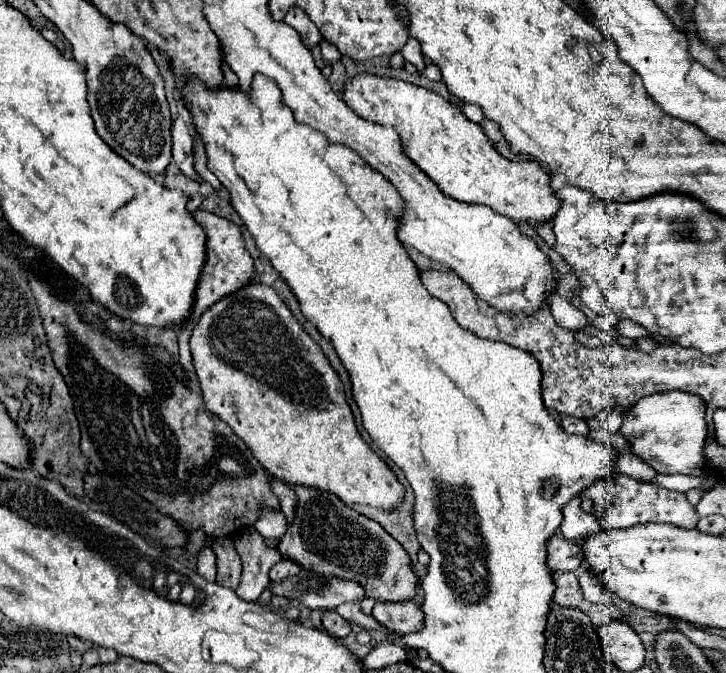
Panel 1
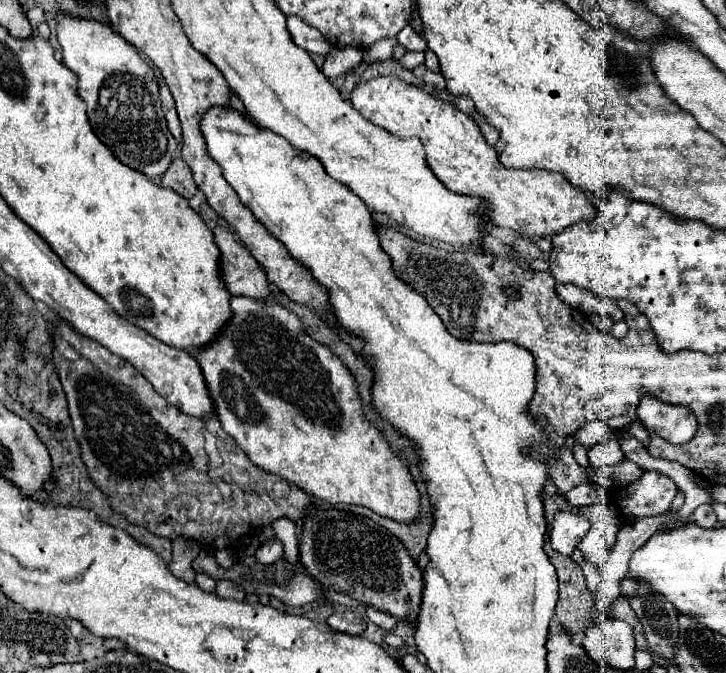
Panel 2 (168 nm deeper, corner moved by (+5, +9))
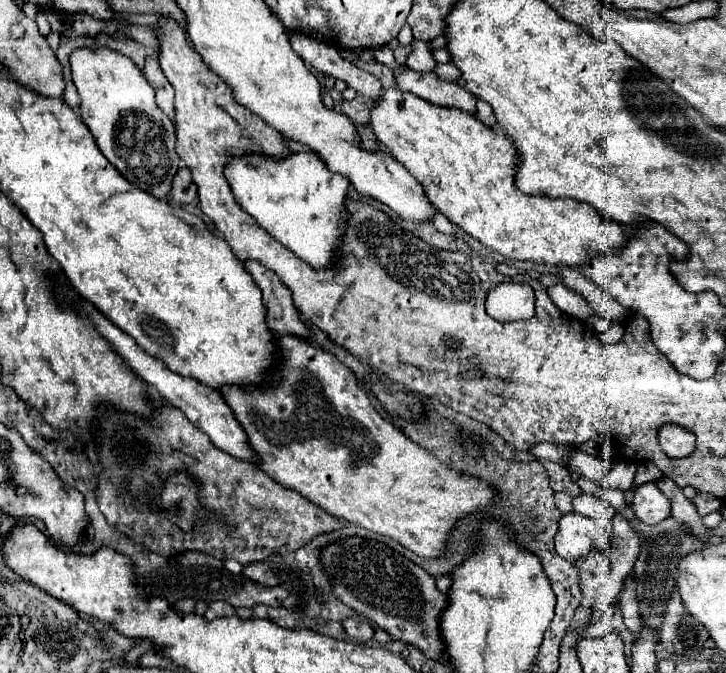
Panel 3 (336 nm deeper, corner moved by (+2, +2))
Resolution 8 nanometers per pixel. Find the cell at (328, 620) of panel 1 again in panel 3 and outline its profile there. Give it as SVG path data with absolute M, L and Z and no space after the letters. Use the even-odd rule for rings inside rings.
M356 618L344 620L344 630L354 642L360 642L360 644L372 640L372 636L374 636L374 628L368 622L362 622L362 620L356 620Z

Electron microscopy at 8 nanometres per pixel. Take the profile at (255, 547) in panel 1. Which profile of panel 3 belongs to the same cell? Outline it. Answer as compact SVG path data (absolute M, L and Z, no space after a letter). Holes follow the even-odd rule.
M214 602L208 606L208 610L204 612L206 620L214 620L214 618L222 618L222 616L232 616L234 608L228 606L226 602Z

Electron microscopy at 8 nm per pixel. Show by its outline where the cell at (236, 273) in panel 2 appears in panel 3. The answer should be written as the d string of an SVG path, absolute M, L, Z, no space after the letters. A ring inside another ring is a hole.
M246 260L244 266L264 294L264 304L268 308L268 318L266 318L268 326L278 334L290 334L310 340L312 332L306 328L304 320L300 318L300 312L292 302L292 294L282 284L282 280L272 270L264 268L262 264L256 264L254 260Z

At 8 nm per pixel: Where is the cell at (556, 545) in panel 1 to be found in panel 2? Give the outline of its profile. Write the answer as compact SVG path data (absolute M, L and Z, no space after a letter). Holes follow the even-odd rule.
M555 513L555 519L551 523L551 547L559 551L561 555L573 555L575 547L583 539L583 535L589 531L589 521L575 513Z

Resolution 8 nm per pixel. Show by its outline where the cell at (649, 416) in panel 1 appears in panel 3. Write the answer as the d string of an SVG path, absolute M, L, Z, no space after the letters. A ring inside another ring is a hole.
M676 424L662 426L658 432L658 440L660 440L662 450L672 458L684 458L684 456L692 454L694 444L696 444L694 434Z

